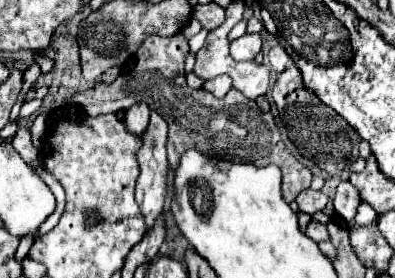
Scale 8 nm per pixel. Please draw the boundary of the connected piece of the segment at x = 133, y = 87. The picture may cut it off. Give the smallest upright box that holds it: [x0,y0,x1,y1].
[68,33,312,203]

